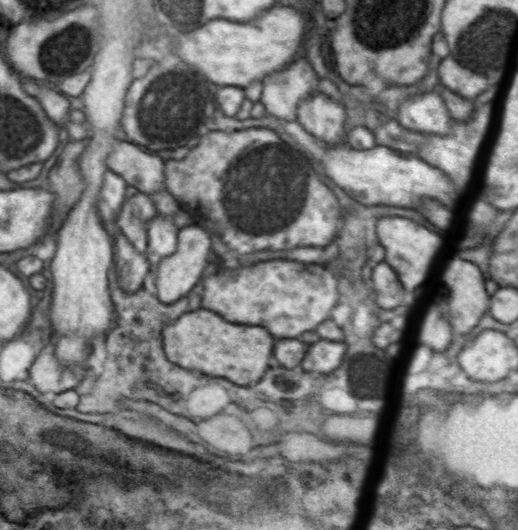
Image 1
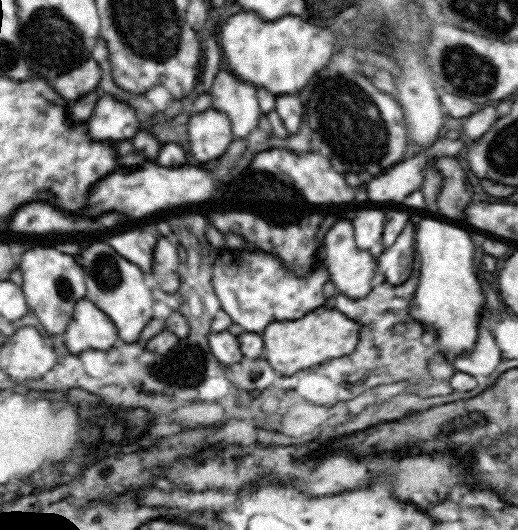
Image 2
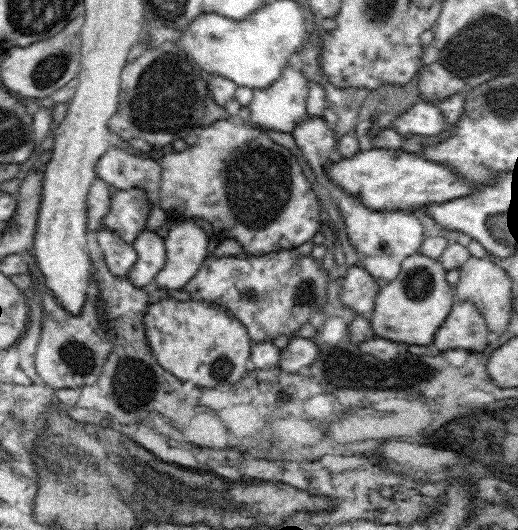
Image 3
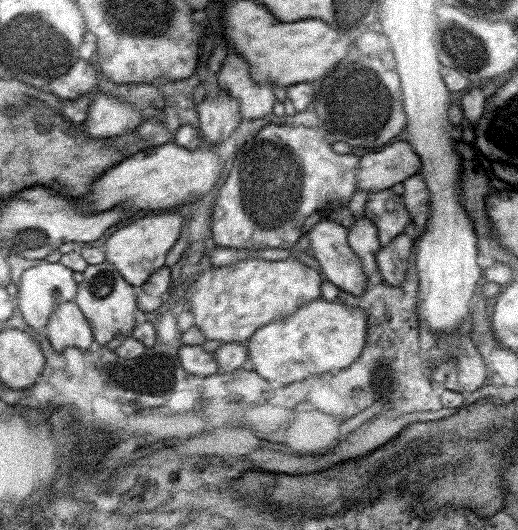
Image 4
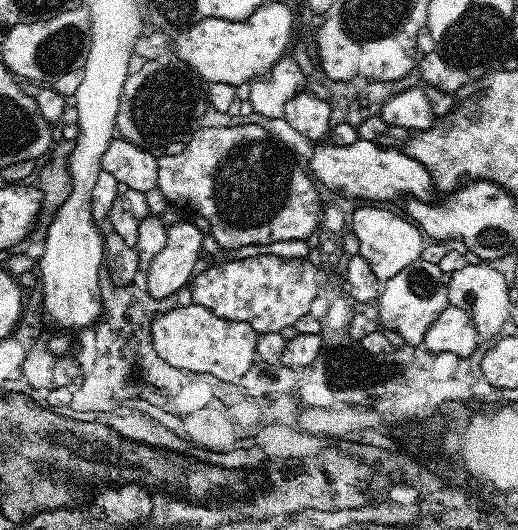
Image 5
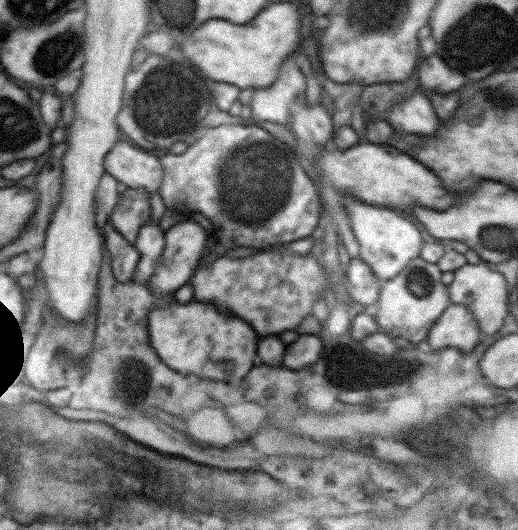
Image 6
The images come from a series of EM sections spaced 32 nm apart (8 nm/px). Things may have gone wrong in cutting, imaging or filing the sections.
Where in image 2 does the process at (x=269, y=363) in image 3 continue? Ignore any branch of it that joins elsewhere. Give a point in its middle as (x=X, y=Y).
(x=251, y=345)

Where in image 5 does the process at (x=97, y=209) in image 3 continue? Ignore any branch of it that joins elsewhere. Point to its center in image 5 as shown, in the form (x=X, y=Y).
(x=104, y=194)

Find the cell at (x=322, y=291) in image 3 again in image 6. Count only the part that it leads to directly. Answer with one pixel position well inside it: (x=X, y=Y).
(x=274, y=291)

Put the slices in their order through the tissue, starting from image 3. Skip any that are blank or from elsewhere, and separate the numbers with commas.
3, 6, 4, 5, 1, 2

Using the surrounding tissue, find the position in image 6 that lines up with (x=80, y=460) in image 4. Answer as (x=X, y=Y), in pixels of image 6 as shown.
(x=438, y=451)

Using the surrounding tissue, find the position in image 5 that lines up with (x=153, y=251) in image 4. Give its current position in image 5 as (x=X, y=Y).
(x=373, y=242)

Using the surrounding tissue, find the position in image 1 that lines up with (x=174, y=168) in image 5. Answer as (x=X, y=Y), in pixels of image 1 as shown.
(x=183, y=171)

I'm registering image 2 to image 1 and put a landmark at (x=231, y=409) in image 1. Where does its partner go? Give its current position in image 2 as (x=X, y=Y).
(x=297, y=397)

